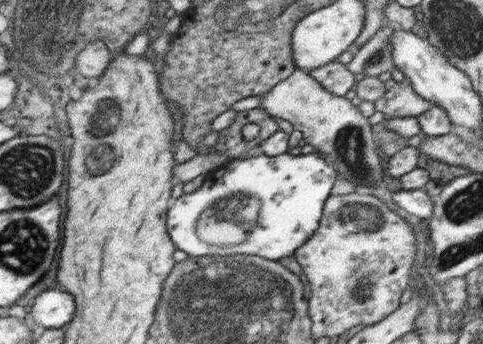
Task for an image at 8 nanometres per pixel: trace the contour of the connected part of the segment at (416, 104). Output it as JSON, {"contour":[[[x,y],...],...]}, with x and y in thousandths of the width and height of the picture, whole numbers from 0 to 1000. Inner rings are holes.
{"contour":[[[841,227],[828,238],[805,230],[793,247],[795,273],[772,297],[772,314],[791,326],[795,346],[863,340],[892,314],[892,297],[870,285]]]}

